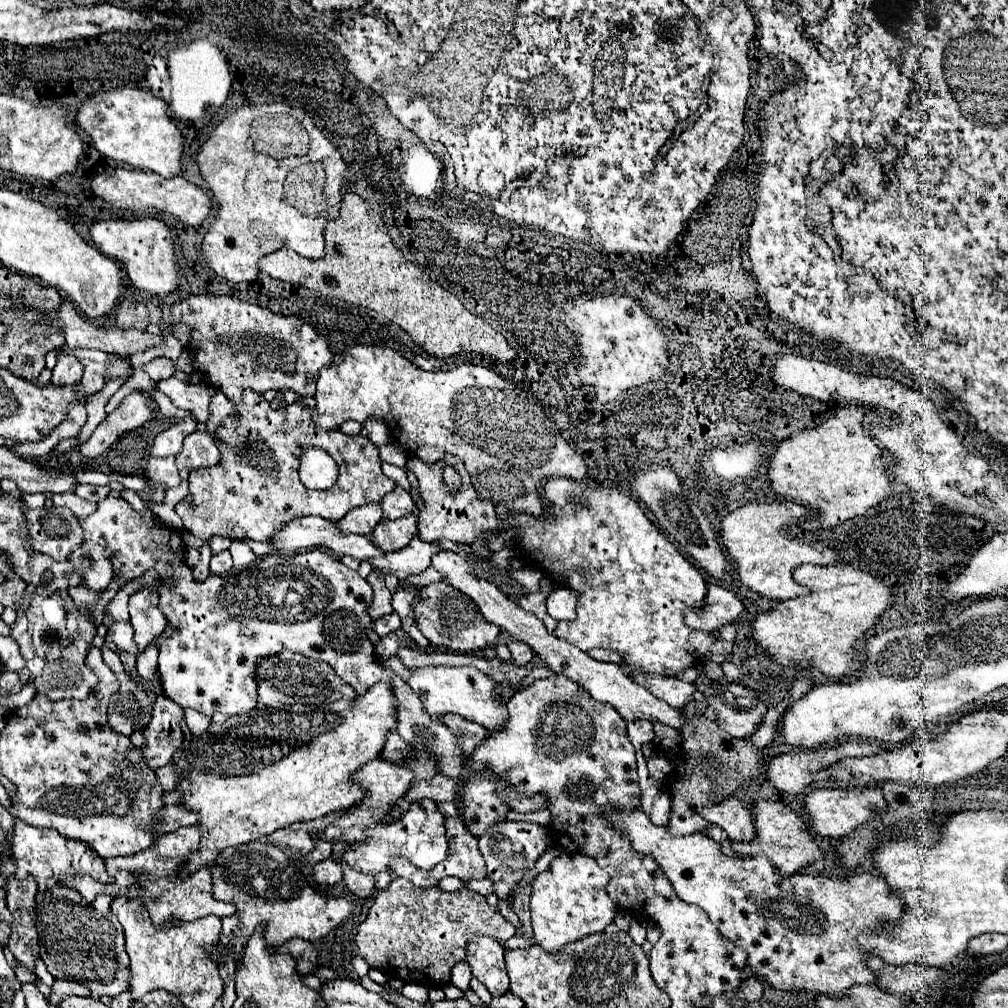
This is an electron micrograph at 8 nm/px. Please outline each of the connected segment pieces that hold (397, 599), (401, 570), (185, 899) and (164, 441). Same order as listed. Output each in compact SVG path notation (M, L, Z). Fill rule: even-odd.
M398 585L396 591L392 593L392 607L394 611L400 615L402 619L402 629L420 645L426 647L428 639L420 633L416 619L414 619L414 603L418 603L420 599L420 591L416 587L406 587L406 585Z
M418 537L412 539L410 545L406 545L402 551L386 553L384 557L370 559L370 565L374 569L380 569L384 575L392 573L400 581L404 581L410 575L422 573L426 567L430 567L432 555L440 553L442 547L438 543L424 543Z
M200 875L200 879L180 879L174 883L172 889L164 891L162 895L158 897L142 897L140 899L154 925L164 925L164 923L170 923L170 919L182 919L182 921L194 921L194 919L200 919L200 917L206 917L206 915L216 915L216 917L230 917L236 913L236 907L234 903L224 903L224 901L216 901L214 895L212 895L212 877L210 875Z
M190 413L188 417L180 419L176 425L170 429L162 431L156 435L154 445L152 445L152 455L154 457L168 457L168 455L178 455L182 449L182 441L186 435L196 431L196 417Z

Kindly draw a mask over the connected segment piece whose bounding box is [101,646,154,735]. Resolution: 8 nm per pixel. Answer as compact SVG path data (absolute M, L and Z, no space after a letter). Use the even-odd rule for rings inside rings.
M106 646L102 647L101 651L104 653L104 663L114 671L120 683L118 693L110 699L108 707L110 727L114 727L114 733L118 735L130 735L134 729L148 725L154 701L142 691L140 685L126 677L118 653Z

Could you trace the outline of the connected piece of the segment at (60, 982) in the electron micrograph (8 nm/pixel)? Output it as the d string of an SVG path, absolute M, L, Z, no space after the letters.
M56 979L52 985L52 997L50 1003L58 1005L60 999L68 997L68 995L78 995L78 997L90 997L90 989L82 987L82 983L74 983L68 979Z

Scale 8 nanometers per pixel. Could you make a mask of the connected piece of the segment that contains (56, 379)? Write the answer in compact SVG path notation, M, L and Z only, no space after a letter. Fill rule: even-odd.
M58 353L58 363L52 369L50 383L54 385L72 385L82 379L84 365L72 353Z

